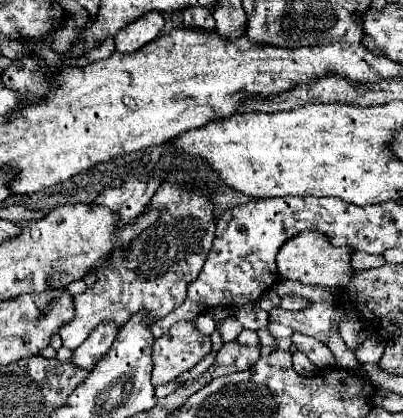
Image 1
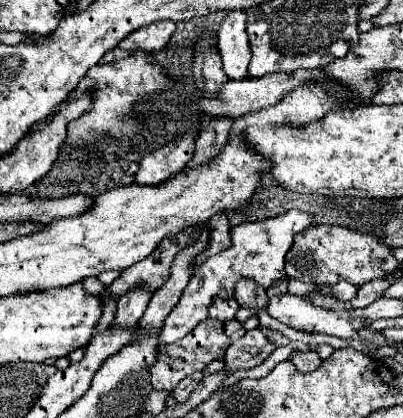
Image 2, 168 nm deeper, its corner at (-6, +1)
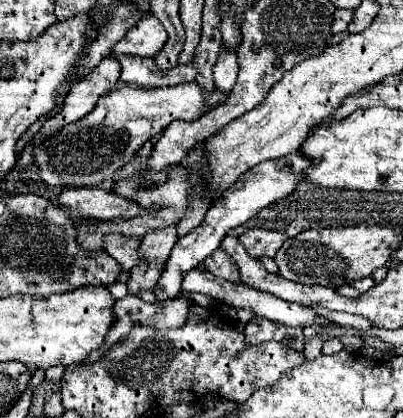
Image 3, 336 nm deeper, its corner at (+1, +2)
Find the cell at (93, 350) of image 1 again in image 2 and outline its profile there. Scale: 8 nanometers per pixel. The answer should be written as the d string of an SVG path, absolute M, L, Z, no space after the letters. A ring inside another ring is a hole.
M130 289L124 293L124 297L118 299L118 311L114 317L114 325L120 327L134 327L140 317L144 315L144 309L154 293L148 293L148 289Z

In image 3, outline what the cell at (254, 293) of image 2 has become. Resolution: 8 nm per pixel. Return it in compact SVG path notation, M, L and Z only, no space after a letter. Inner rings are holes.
M217 248L211 256L205 258L205 266L211 274L223 278L223 280L229 280L233 284L241 284L241 272L239 272L239 266L235 264L235 260L223 252L221 248Z

